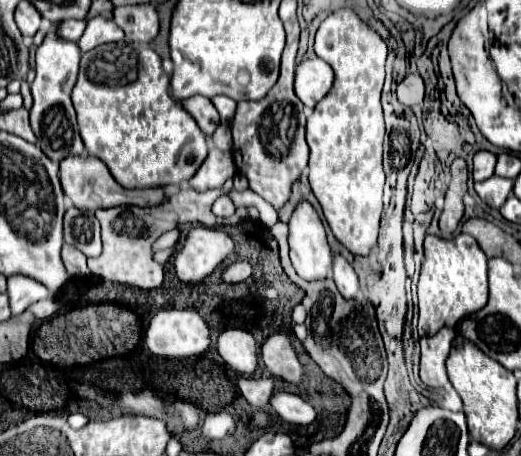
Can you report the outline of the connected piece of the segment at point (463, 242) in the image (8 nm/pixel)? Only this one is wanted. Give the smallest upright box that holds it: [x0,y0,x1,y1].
[418,235,488,337]

